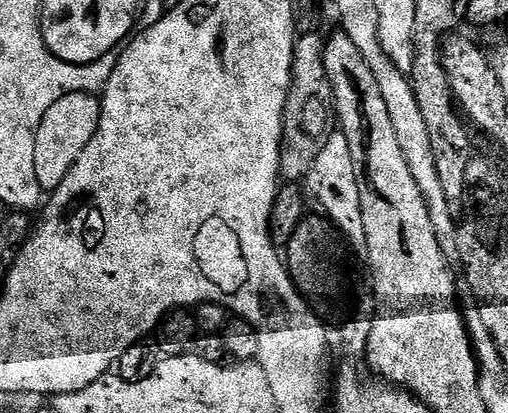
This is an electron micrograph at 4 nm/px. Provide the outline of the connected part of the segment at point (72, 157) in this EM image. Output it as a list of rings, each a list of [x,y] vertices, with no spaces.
[[[92,92],[72,93],[63,95],[43,115],[37,132],[33,134],[35,147],[33,159],[35,161],[35,179],[43,191],[52,191],[67,179],[67,171],[75,167],[79,155],[91,143],[93,132],[97,130],[97,115],[101,112],[101,102]]]

